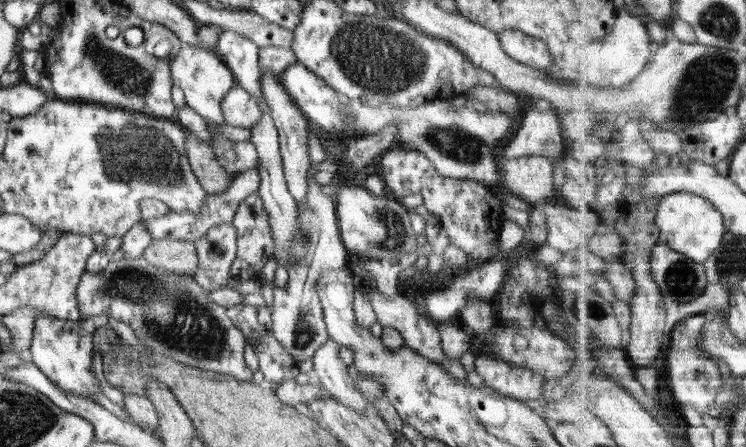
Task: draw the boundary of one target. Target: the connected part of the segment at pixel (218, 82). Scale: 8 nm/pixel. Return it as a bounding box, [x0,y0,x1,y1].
[170,44,236,124]

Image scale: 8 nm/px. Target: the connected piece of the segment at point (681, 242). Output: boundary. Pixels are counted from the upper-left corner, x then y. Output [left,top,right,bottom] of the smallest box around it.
[657,192,729,263]

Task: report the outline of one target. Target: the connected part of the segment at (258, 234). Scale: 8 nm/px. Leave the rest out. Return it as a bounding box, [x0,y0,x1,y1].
[231,192,274,280]

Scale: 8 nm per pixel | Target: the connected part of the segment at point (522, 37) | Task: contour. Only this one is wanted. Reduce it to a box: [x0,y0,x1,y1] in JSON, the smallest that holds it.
[497,29,552,72]

